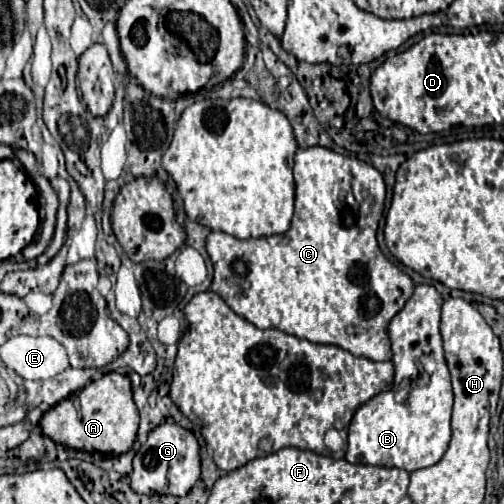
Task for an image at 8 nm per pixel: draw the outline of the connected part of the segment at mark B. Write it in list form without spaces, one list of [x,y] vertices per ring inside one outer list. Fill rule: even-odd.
[[[418,284],[404,308],[392,318],[388,336],[394,354],[394,384],[390,392],[374,396],[356,410],[348,428],[348,462],[414,472],[438,464],[448,450],[454,394],[438,330],[440,308],[438,290],[430,284]]]

